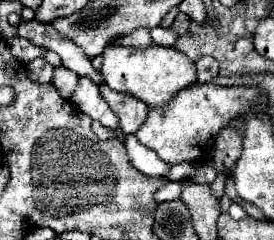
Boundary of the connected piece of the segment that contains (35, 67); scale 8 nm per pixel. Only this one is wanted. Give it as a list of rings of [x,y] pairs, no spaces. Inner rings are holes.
[[[33,59],[27,63],[27,73],[35,83],[49,83],[53,77],[53,67],[45,59]]]

